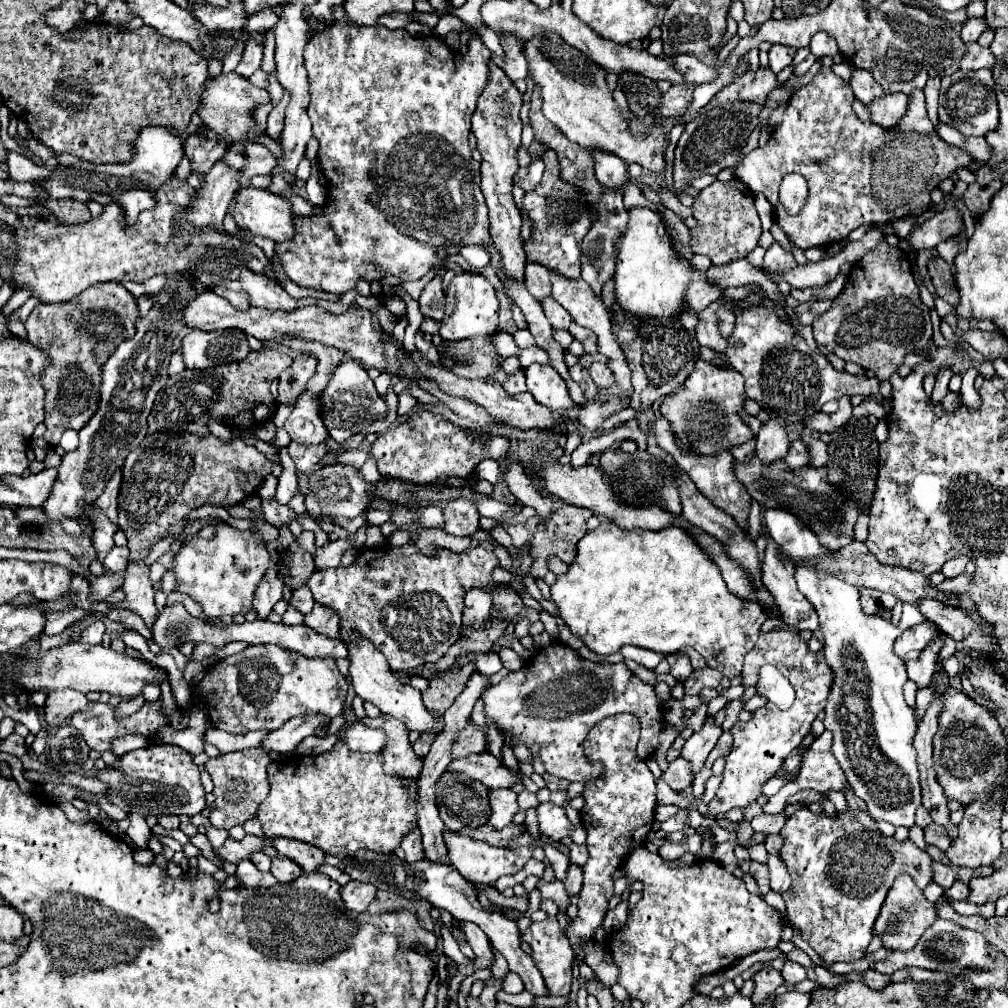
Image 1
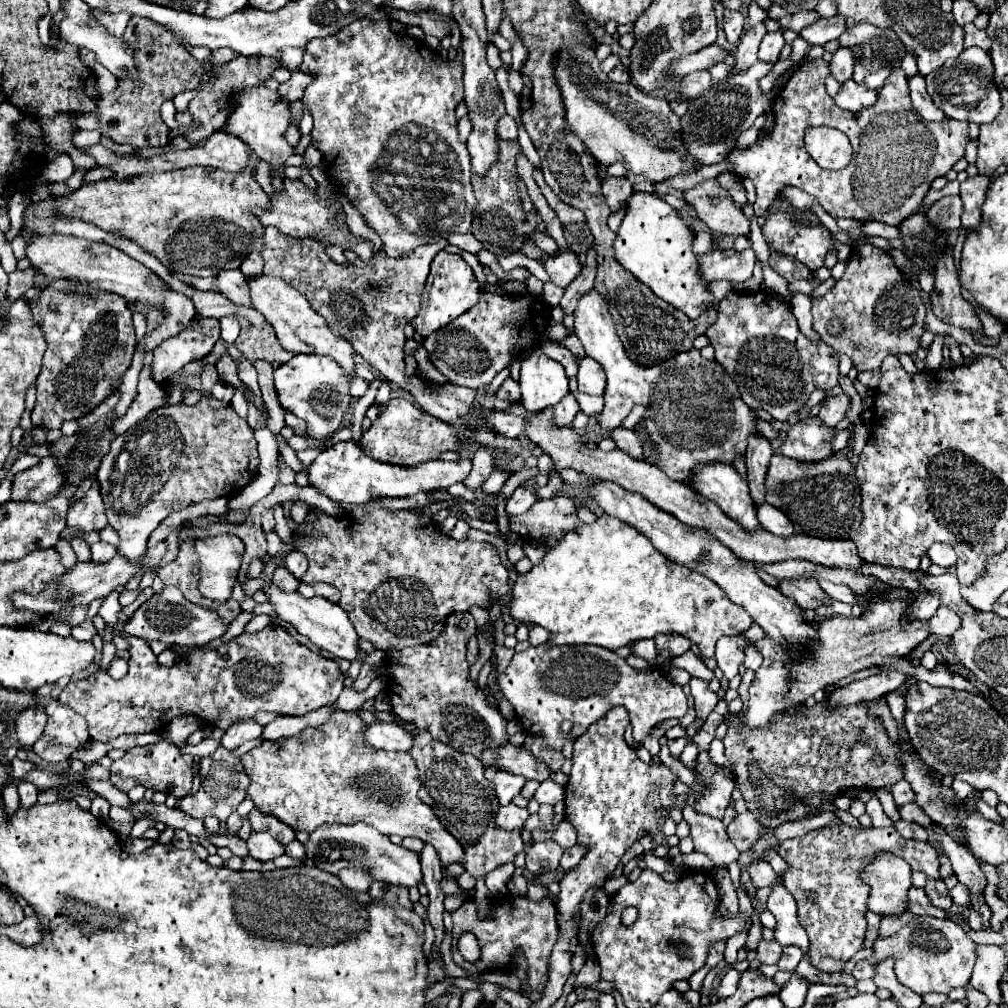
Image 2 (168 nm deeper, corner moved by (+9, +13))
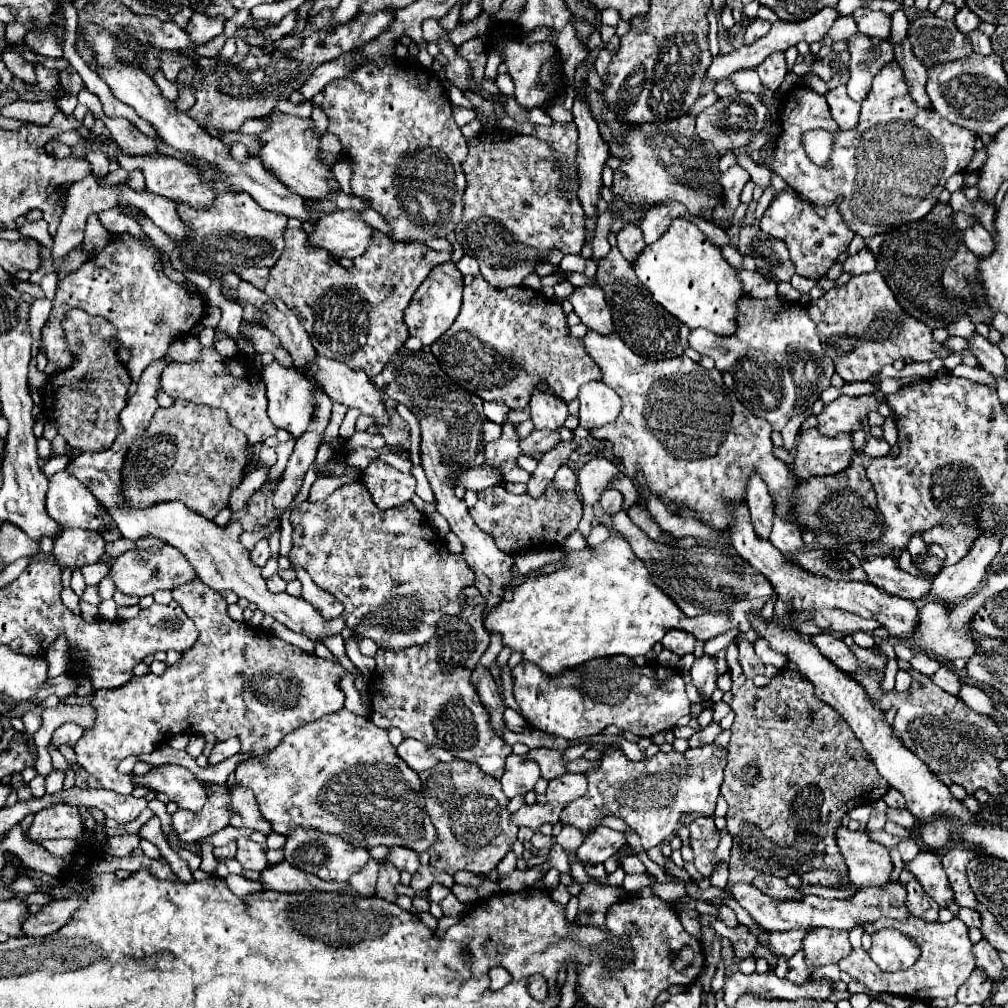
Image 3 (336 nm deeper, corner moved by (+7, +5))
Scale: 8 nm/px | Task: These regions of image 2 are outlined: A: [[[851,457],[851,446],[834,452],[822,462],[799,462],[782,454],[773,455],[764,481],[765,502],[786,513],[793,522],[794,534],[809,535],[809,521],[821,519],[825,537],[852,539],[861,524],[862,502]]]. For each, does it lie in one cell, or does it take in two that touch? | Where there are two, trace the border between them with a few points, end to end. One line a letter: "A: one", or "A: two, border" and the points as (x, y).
A: one

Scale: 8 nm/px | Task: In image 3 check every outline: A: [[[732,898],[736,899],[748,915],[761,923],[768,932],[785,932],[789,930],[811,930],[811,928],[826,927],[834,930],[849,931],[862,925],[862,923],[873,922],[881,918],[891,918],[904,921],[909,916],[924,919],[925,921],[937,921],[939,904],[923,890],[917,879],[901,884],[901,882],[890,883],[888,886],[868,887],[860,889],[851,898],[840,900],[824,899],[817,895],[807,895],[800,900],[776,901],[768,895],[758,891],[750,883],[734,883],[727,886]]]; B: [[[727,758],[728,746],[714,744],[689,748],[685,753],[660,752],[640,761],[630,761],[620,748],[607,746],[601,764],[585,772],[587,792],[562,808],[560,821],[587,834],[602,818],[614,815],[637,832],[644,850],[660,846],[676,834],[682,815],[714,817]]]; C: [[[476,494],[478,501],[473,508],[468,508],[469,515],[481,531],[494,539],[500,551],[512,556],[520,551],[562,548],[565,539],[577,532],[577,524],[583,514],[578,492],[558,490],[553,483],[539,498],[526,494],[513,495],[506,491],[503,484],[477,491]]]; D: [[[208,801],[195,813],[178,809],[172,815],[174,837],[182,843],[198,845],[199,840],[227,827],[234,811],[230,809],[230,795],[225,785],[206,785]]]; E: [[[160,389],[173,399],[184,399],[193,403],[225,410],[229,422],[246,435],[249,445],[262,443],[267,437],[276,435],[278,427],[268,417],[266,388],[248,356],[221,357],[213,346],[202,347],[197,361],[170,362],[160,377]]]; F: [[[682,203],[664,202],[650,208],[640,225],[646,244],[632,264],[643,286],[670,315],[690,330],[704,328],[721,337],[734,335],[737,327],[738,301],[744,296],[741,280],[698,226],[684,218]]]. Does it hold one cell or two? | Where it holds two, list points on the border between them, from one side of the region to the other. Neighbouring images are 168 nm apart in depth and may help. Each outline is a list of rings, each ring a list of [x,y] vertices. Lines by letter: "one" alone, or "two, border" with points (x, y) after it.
A: two, border (904, 884), (904, 904), (910, 915)
B: one
C: one
D: one
E: one
F: two, border (683, 218), (680, 216), (676, 217), (668, 225), (665, 232), (646, 246)

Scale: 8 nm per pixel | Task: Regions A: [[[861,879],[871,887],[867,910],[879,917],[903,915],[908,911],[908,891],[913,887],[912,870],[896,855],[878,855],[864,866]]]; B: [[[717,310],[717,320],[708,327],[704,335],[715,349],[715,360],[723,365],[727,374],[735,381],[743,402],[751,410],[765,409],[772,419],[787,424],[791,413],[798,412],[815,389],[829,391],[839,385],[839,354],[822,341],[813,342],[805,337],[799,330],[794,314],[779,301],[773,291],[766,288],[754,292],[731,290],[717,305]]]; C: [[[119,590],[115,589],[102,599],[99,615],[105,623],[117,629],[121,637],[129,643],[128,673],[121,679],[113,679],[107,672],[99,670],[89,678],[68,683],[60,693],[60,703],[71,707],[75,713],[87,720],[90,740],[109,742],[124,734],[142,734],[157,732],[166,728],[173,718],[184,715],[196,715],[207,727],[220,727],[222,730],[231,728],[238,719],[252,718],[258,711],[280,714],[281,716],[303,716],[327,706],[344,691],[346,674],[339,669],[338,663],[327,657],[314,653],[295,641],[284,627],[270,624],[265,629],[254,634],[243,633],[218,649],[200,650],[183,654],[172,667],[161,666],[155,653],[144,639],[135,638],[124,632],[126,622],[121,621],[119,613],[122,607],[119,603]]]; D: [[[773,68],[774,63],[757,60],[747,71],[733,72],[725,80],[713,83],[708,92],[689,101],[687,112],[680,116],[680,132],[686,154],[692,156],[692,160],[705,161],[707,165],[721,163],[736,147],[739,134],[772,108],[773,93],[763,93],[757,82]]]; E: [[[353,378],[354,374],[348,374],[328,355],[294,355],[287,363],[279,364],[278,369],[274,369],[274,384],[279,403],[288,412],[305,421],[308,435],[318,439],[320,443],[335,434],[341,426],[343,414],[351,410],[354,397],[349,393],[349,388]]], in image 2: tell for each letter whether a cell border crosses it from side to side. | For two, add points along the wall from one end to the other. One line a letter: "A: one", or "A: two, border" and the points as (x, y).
A: one
B: one
C: one
D: one
E: one

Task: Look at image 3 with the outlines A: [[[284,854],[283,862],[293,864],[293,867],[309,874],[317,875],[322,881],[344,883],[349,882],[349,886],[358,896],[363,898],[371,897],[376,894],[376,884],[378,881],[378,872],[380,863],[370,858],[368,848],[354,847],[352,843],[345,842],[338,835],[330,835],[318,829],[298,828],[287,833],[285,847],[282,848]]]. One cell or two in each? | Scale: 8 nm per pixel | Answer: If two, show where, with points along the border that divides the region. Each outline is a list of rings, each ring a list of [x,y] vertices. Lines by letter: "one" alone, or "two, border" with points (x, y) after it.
A: two, border (370, 858), (348, 878), (349, 881)

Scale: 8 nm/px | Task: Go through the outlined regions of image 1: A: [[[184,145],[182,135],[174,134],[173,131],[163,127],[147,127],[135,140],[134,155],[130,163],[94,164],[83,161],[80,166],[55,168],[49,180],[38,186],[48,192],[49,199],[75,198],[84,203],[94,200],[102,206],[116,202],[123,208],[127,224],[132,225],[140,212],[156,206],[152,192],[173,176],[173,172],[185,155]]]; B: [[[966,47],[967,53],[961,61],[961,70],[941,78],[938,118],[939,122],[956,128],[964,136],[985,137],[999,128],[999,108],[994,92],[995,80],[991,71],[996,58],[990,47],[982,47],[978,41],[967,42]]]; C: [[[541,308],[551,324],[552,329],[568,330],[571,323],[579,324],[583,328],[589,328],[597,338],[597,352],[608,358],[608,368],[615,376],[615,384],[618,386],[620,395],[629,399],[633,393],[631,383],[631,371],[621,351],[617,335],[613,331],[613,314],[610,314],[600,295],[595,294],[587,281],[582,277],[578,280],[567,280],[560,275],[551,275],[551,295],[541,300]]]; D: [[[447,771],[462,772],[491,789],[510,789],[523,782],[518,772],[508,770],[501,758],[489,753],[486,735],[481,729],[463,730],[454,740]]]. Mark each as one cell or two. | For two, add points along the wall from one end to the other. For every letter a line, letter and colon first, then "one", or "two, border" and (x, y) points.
A: one
B: two, border (990, 69), (975, 69), (961, 70)
C: two, border (550, 295), (567, 311), (573, 322)
D: two, border (488, 753), (470, 753), (451, 761)

